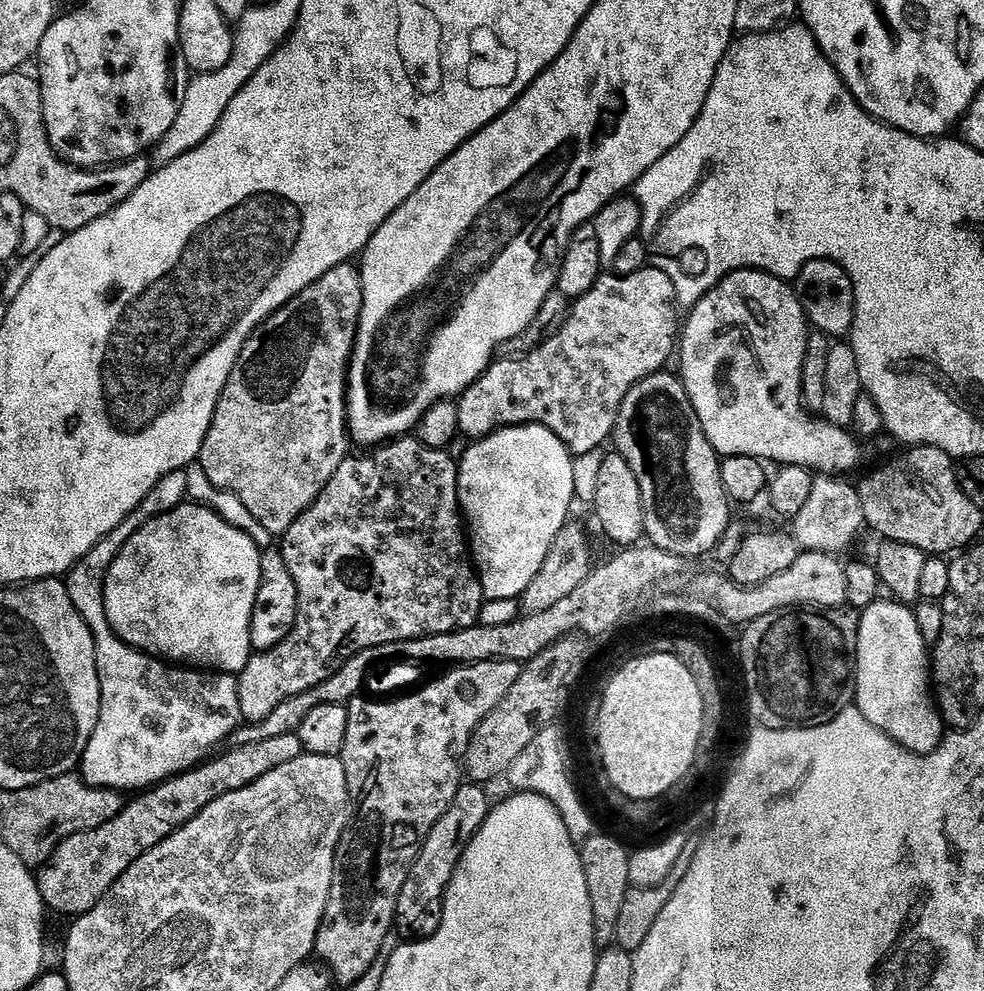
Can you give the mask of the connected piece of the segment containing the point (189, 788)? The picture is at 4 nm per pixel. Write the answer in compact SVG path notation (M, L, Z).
M295 732L278 734L278 738L265 738L263 742L250 742L250 746L233 747L231 751L221 751L203 764L171 777L155 788L141 791L134 798L137 800L125 803L124 809L110 818L110 822L63 840L38 872L45 905L67 918L86 915L98 906L114 882L118 882L118 878L122 878L122 874L126 874L126 870L130 870L142 854L170 838L170 834L206 810L210 802L234 790L242 790L258 782L262 774L270 774L270 770L278 770L278 766L286 766L286 762L294 762L294 758L305 755L300 737Z

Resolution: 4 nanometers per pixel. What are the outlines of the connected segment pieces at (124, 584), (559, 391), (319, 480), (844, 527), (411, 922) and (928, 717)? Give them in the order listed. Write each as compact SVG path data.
M195 502L180 504L174 510L146 522L146 526L142 526L142 530L138 530L138 534L134 534L134 538L130 538L126 546L122 546L122 554L114 558L104 587L104 605L110 626L120 639L132 645L133 648L139 648L141 652L146 652L149 656L155 656L165 662L171 662L173 665L191 666L196 670L239 674L249 658L254 655L250 642L250 622L254 610L254 598L258 598L262 578L261 551L254 542L254 538L250 538L250 534L244 534L242 530L238 530L238 526L230 526L230 522L226 522L226 518L222 518L214 509Z
M649 266L639 268L636 272L625 272L615 275L601 274L598 282L594 282L594 286L590 286L590 290L586 290L586 294L582 294L577 300L571 301L566 322L549 340L543 340L533 352L513 360L493 359L492 365L458 397L458 426L460 427L459 435L461 437L469 436L467 439L475 442L481 440L483 436L488 436L492 432L498 431L499 428L512 428L516 424L540 424L543 428L549 428L568 447L573 457L590 454L590 450L595 448L603 449L605 447L604 443L607 440L609 443L613 439L616 431L618 410L622 410L622 402L626 398L626 394L630 394L630 390L634 390L634 386L638 386L638 382L642 382L642 378L653 376L656 372L663 372L669 367L668 359L671 356L673 359L674 353L678 348L678 337L682 331L681 317L676 317L678 284L676 288L675 282L662 269Z
M352 262L339 264L334 266L334 270L322 274L322 278L318 278L318 282L306 286L306 290L302 290L302 294L290 298L290 302L286 302L286 306L279 308L273 316L264 321L257 328L256 333L246 342L234 370L246 370L246 368L308 368L302 382L298 384L298 388L294 390L294 394L286 402L272 404L272 406L254 402L252 398L246 400L244 404L230 404L230 400L221 398L214 412L210 430L206 434L206 442L202 442L198 463L202 466L202 470L206 470L206 476L210 478L210 482L214 482L214 486L218 486L230 494L238 494L238 498L242 498L246 510L250 510L250 514L254 514L254 518L258 518L258 522L262 522L262 526L266 526L266 530L270 530L270 534L274 538L283 538L286 530L290 530L290 526L294 526L296 519L313 504L318 498L318 494L322 494L326 482L330 482L330 478L334 478L334 470L338 470L338 466L342 466L344 459L350 455L350 448L348 448L348 444L350 445L350 433L348 431L348 365L352 363L352 351L356 346L356 331L360 325L363 293L364 287L362 286L359 267Z
M832 474L816 476L814 491L806 502L802 514L791 521L790 531L795 536L801 549L809 552L841 554L856 540L860 531L865 531L864 515L859 491L847 484L847 479L837 478Z
M471 782L461 783L458 794L454 794L454 802L434 822L434 830L426 834L426 842L422 842L422 850L406 878L406 886L402 886L402 894L398 894L398 906L404 912L404 926L408 928L408 938L423 938L437 927L444 911L444 895L454 878L454 870L474 834L486 822L490 811L488 796L483 787Z
M880 598L860 612L856 651L855 707L878 730L919 756L930 754L946 735L930 679L930 645L923 640L915 611L895 599Z

